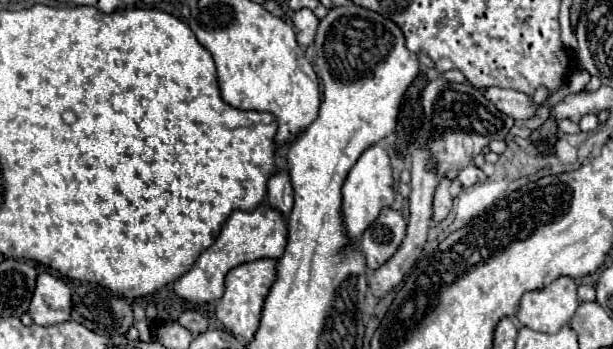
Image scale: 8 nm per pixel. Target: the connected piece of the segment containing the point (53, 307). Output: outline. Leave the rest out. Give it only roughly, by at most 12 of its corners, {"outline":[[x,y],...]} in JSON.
{"outline":[[49,272],[37,276],[27,314],[37,326],[71,316],[69,286]]}

